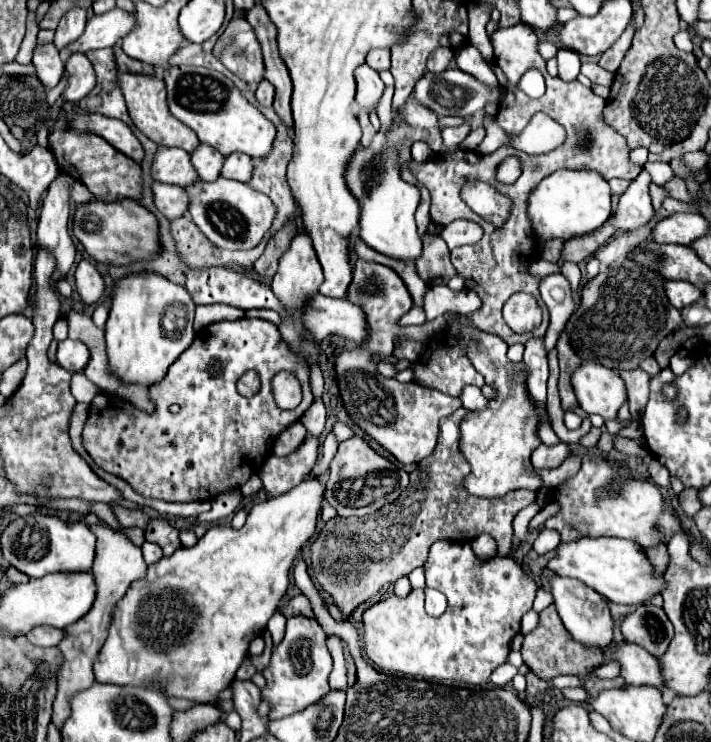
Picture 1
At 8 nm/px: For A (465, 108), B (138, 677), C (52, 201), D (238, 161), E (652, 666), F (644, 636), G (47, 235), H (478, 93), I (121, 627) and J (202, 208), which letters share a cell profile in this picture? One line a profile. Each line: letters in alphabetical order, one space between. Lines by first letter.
A H
B I
C G
D
E
F
J

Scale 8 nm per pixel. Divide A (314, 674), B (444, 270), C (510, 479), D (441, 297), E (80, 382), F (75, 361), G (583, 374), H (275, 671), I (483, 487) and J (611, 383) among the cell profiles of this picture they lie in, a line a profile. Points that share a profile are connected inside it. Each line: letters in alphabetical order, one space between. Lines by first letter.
A H
B
C I
D
E
F
G J

